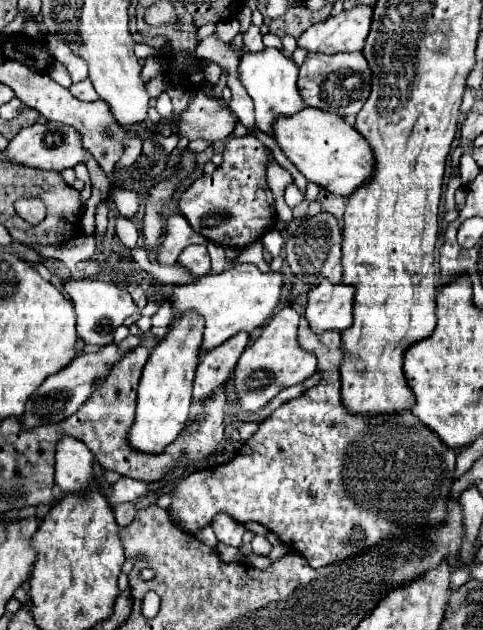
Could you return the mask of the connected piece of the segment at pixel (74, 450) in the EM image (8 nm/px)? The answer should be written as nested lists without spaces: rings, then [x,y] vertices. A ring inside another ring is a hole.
[[[70,436],[62,440],[56,454],[56,486],[64,494],[82,494],[94,480],[94,454]]]

